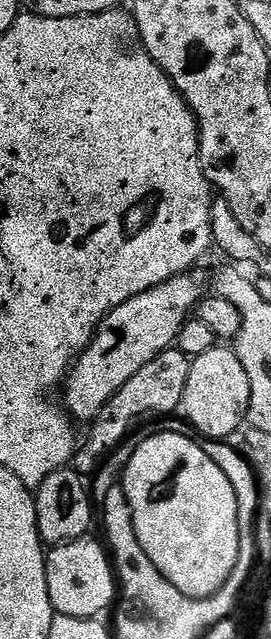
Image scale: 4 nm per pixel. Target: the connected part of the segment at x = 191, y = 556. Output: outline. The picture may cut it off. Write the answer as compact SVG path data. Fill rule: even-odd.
M154 431L148 439L144 439L144 443L140 443L139 447L136 448L136 453L132 455L132 459L128 460L127 469L124 471L121 480L121 486L124 495L128 495L128 503L132 507L136 539L140 539L140 547L144 547L144 555L148 555L148 559L152 559L156 571L160 571L160 575L164 575L164 579L168 579L168 583L172 583L172 587L184 591L184 595L189 597L211 597L222 589L222 584L232 575L232 571L238 562L238 552L240 551L238 504L236 503L236 491L232 491L232 483L228 483L228 477L224 471L204 453L201 444L197 440L194 442L194 440L193 436L171 433L169 431L163 431L163 433Z

